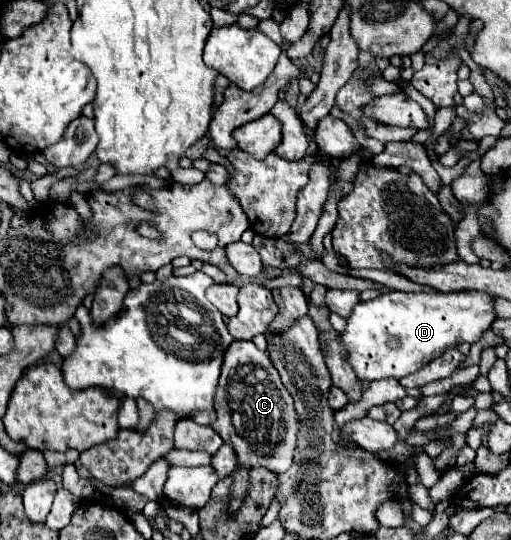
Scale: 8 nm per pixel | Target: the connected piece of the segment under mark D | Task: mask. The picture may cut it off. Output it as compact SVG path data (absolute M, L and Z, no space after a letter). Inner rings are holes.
M461 291L461 293L387 293L379 295L371 301L357 303L347 317L345 331L339 333L339 343L343 345L347 353L347 361L353 367L355 375L369 385L375 379L403 379L409 373L415 373L429 361L437 359L445 349L453 349L459 343L477 343L481 333L491 327L495 321L493 313L493 303L491 295L481 293L481 291ZM389 337L395 337L399 341L397 347L389 347L387 341Z

